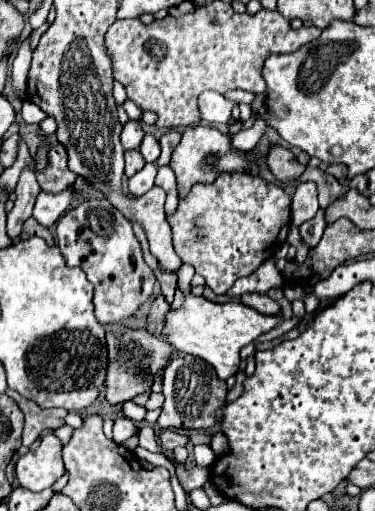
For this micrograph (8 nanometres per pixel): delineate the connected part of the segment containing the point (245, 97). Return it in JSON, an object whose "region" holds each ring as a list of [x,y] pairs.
{"region":[[[238,89],[238,91],[226,91],[224,97],[230,99],[230,101],[236,101],[236,103],[248,103],[248,105],[252,105],[252,99],[254,99],[252,93],[240,91],[240,89]]]}

